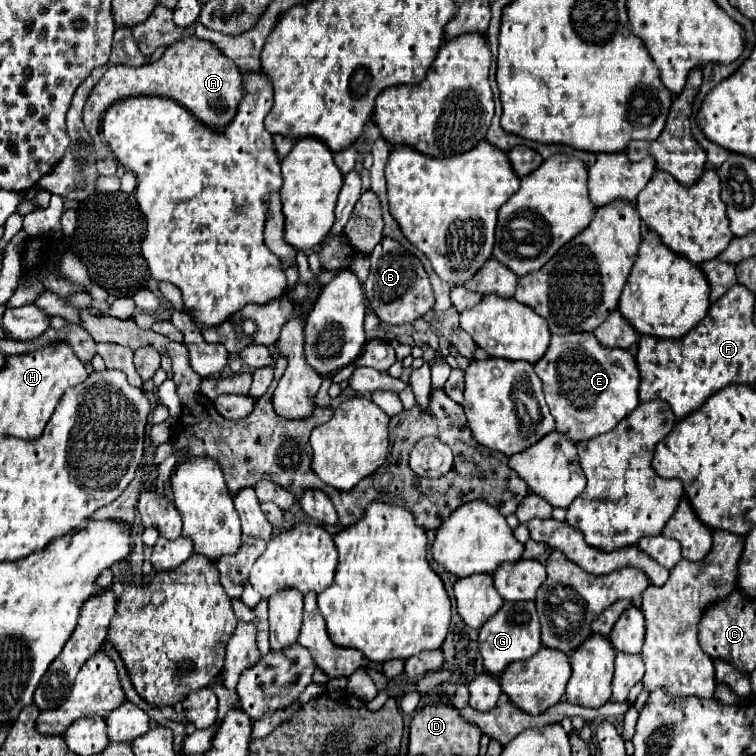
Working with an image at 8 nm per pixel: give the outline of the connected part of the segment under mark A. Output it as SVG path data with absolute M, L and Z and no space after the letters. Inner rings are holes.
M184 36L172 46L166 48L160 60L148 62L140 68L130 66L110 66L110 70L102 76L102 80L94 86L86 106L84 106L84 124L88 134L94 140L94 148L98 154L98 172L104 176L114 176L118 170L118 160L110 152L108 144L100 138L100 122L104 118L104 112L116 104L122 98L130 96L170 96L178 104L182 104L186 110L190 110L204 126L222 130L228 126L228 122L236 116L240 98L244 98L244 82L238 66L220 54L212 44L196 38L196 36Z

